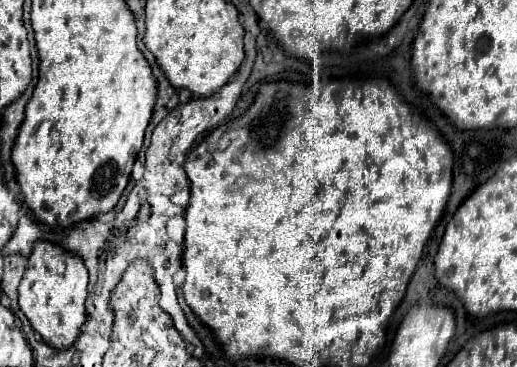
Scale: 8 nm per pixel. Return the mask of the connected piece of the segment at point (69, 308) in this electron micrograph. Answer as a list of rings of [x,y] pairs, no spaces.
[[[35,241],[27,259],[27,269],[19,285],[19,307],[31,321],[33,329],[45,339],[45,343],[65,349],[75,343],[79,329],[85,321],[87,299],[87,267],[79,255],[69,253],[57,243]]]

